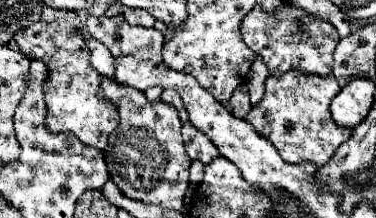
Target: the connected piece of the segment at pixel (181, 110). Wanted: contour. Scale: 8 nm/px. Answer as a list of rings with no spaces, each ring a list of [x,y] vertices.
[[[164,90],[160,100],[162,100],[162,102],[166,102],[166,104],[170,104],[170,106],[174,106],[174,108],[178,110],[178,114],[180,114],[180,120],[182,120],[182,122],[186,122],[186,120],[188,120],[188,112],[186,112],[186,108],[184,108],[184,104],[182,104],[182,98],[180,98],[176,92],[172,92],[172,90]]]

